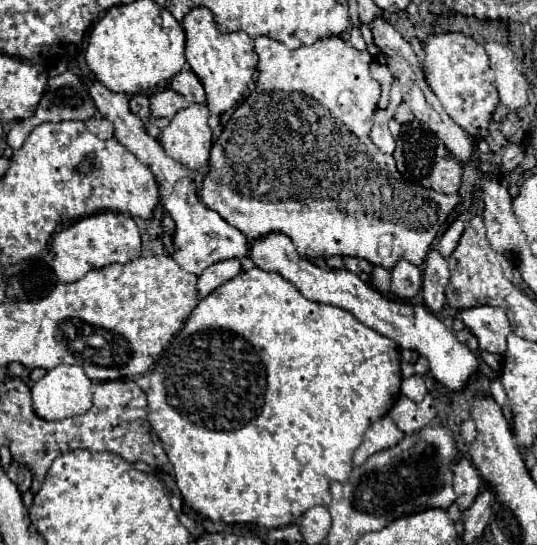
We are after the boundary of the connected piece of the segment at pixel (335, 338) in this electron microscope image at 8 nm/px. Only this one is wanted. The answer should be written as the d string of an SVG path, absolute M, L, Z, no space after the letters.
M254 266L252 270L240 272L236 278L220 284L220 288L214 288L208 296L204 296L192 310L188 324L174 336L164 354L158 358L156 368L150 376L152 386L146 392L148 422L164 444L164 450L174 466L178 490L188 506L198 510L202 516L210 518L212 522L260 524L266 528L282 528L296 522L296 518L300 518L308 508L316 504L330 504L328 486L332 480L348 478L348 472L352 470L352 456L354 450L362 444L364 430L374 420L386 416L392 404L396 404L396 400L402 396L401 357L401 349L390 338L366 328L350 312L336 306L310 302L304 296L300 296L300 292L280 274L266 272Z

